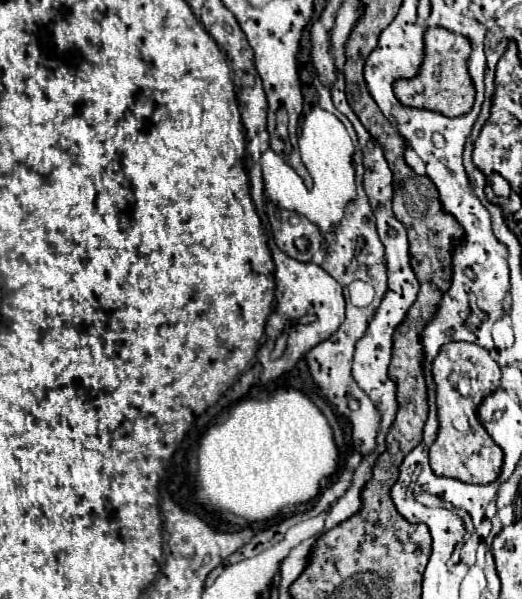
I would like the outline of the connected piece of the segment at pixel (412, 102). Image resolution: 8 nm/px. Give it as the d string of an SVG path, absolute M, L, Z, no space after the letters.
M428 28L424 34L426 60L420 74L414 80L398 80L394 84L394 94L404 106L442 112L444 116L464 116L470 112L470 92L474 90L472 78L468 74L470 42L468 38L454 34L446 28Z

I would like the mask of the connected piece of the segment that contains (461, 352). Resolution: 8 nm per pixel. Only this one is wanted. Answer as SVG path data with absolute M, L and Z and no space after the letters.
M448 342L434 360L432 374L438 386L438 438L430 446L430 468L436 476L456 478L468 484L490 484L502 470L502 448L490 440L482 420L478 420L478 404L490 392L500 388L502 370L496 360L478 344Z

